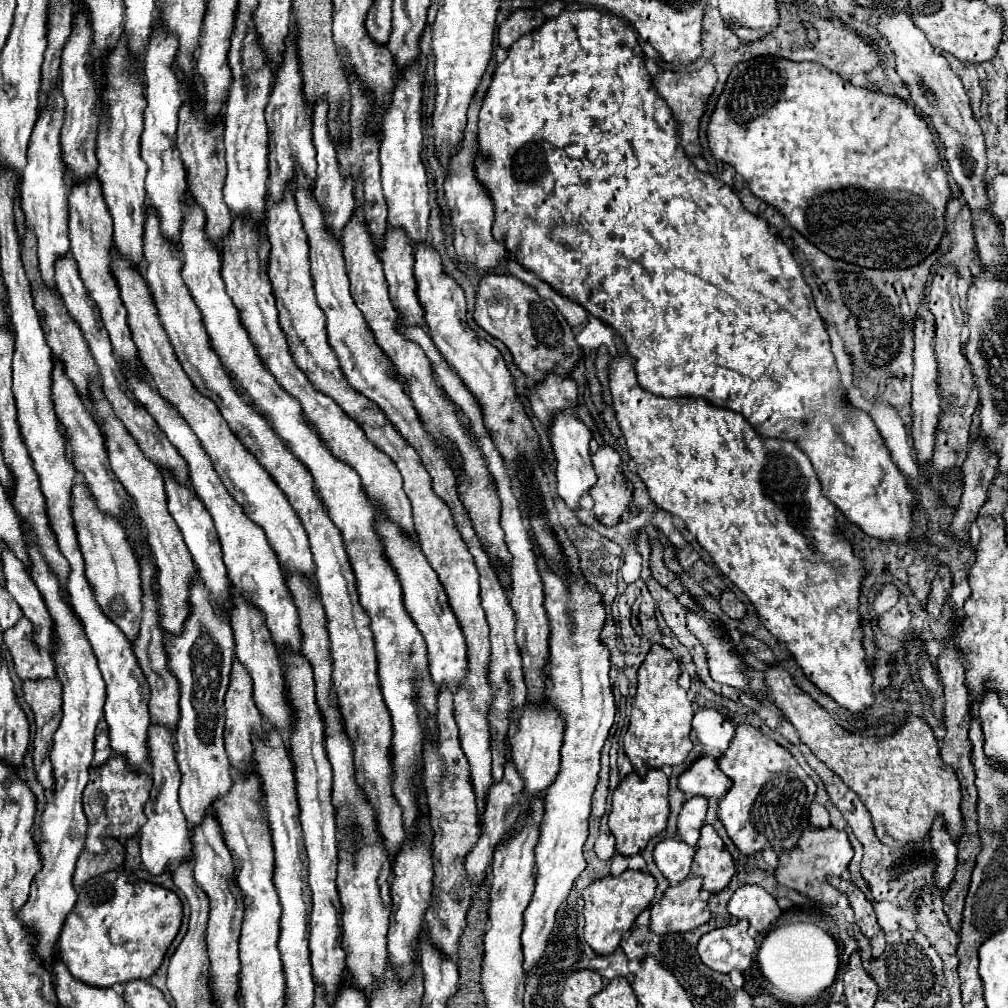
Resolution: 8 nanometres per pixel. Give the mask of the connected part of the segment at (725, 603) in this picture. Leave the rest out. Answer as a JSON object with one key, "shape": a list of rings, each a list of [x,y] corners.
{"shape":[[[726,590],[722,596],[720,596],[720,606],[724,610],[724,614],[728,614],[730,618],[734,620],[740,620],[746,616],[746,606],[742,604],[742,600],[736,598],[736,594],[732,590]]]}

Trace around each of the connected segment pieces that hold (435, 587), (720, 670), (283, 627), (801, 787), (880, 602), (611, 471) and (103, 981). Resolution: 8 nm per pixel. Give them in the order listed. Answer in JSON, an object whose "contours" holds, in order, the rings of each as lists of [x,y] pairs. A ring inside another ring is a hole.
{"contours":[[[[382,514],[376,516],[376,526],[378,526],[378,534],[382,536],[382,542],[384,542],[384,554],[388,556],[390,564],[394,566],[394,570],[402,582],[404,606],[426,640],[430,674],[432,674],[434,684],[458,688],[458,684],[464,682],[464,676],[468,676],[468,654],[466,654],[468,646],[466,646],[462,628],[448,604],[448,596],[434,572],[434,568],[424,558],[420,544],[410,540],[404,532],[400,532],[398,526],[388,522]]],[[[696,612],[688,616],[688,628],[698,636],[698,640],[706,648],[710,676],[720,684],[734,686],[754,696],[754,692],[750,690],[750,680],[742,672],[742,662],[738,660],[736,650],[722,638],[722,632],[716,626],[712,626],[710,620],[702,618]]],[[[124,372],[132,392],[136,396],[136,400],[140,404],[144,404],[144,408],[156,418],[158,426],[162,428],[162,432],[168,436],[168,440],[176,446],[176,450],[180,452],[180,456],[188,462],[188,472],[190,480],[192,480],[192,488],[198,494],[198,498],[204,502],[204,506],[208,508],[218,536],[220,536],[220,544],[222,544],[222,554],[224,554],[224,564],[228,568],[228,578],[232,582],[232,586],[236,588],[236,592],[254,608],[258,608],[260,612],[264,612],[266,616],[266,626],[270,630],[272,642],[276,644],[278,652],[284,654],[284,650],[290,650],[292,654],[300,654],[302,648],[302,632],[300,632],[300,616],[298,616],[298,608],[292,600],[292,594],[286,586],[286,578],[280,570],[280,564],[276,560],[276,554],[272,552],[264,530],[250,520],[242,506],[228,494],[228,490],[224,488],[224,484],[220,482],[208,454],[204,452],[200,440],[196,438],[196,434],[188,428],[188,424],[184,422],[184,418],[178,416],[178,412],[158,394],[158,390],[154,390],[150,384],[136,380],[136,376],[132,372]]],[[[740,724],[718,766],[732,780],[732,788],[720,800],[718,818],[736,848],[744,854],[756,854],[766,848],[780,854],[794,848],[810,824],[810,804],[816,794],[814,780],[800,768],[794,756],[754,726]]],[[[892,583],[885,584],[873,601],[873,608],[878,615],[890,610],[898,602],[899,592]]],[[[612,446],[598,448],[598,452],[592,454],[592,464],[598,474],[598,482],[590,490],[590,496],[594,498],[594,516],[604,526],[612,528],[620,522],[632,502],[632,484],[624,478],[620,456]]],[[[112,870],[88,880],[78,888],[78,902],[68,914],[64,928],[58,940],[58,956],[68,966],[70,974],[76,980],[82,980],[90,986],[112,986],[124,984],[130,980],[148,980],[162,964],[162,958],[178,934],[182,922],[182,902],[180,898],[156,884],[144,882],[134,874],[124,870]]]]}

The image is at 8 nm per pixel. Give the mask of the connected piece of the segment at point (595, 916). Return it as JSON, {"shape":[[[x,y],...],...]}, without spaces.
{"shape":[[[624,870],[620,876],[606,876],[584,888],[584,940],[598,956],[612,954],[624,934],[632,928],[634,920],[650,906],[656,892],[656,880],[648,872]]]}

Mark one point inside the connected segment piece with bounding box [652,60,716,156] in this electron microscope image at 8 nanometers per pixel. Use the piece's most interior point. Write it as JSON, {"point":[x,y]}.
{"point":[686,93]}

